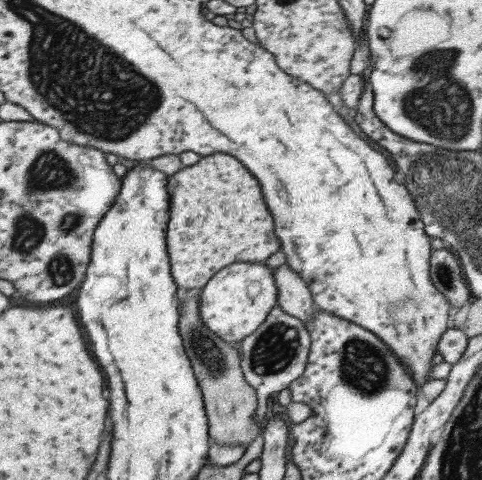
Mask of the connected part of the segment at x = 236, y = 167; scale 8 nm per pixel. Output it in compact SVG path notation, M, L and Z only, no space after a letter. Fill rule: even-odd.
M212 153L166 180L170 199L165 245L170 274L181 290L203 287L221 267L235 261L263 263L279 250L273 219L255 177L233 157Z

